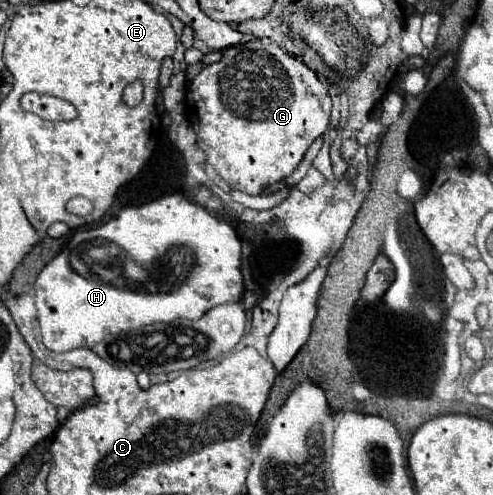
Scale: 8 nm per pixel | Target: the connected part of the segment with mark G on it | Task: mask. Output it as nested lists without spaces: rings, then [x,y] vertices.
[[[267,37],[225,49],[219,63],[203,67],[203,71],[193,77],[189,93],[199,117],[197,145],[205,151],[207,163],[215,167],[231,189],[251,195],[259,195],[265,187],[287,179],[301,163],[309,145],[327,131],[331,119],[331,97],[315,71]]]

